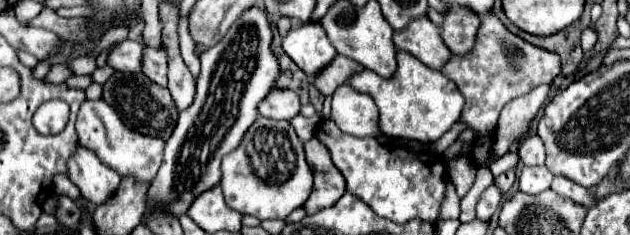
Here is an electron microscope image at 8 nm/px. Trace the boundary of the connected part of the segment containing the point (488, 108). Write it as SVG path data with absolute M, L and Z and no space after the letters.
M485 16L483 24L479 28L479 38L475 42L475 50L467 54L467 58L453 58L443 66L443 74L453 80L459 88L459 92L465 98L465 108L461 114L461 120L469 124L469 128L479 132L479 144L481 148L475 152L473 162L483 162L489 158L493 148L493 128L499 120L501 108L531 90L537 84L551 84L551 80L559 74L561 60L557 54L551 54L547 50L539 50L537 46L531 46L529 42L521 40L519 36L511 34L497 16Z

